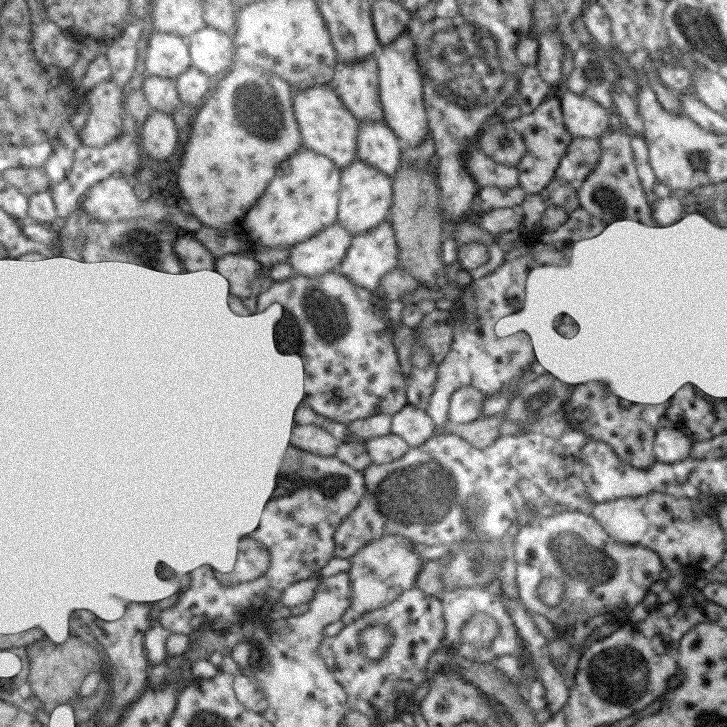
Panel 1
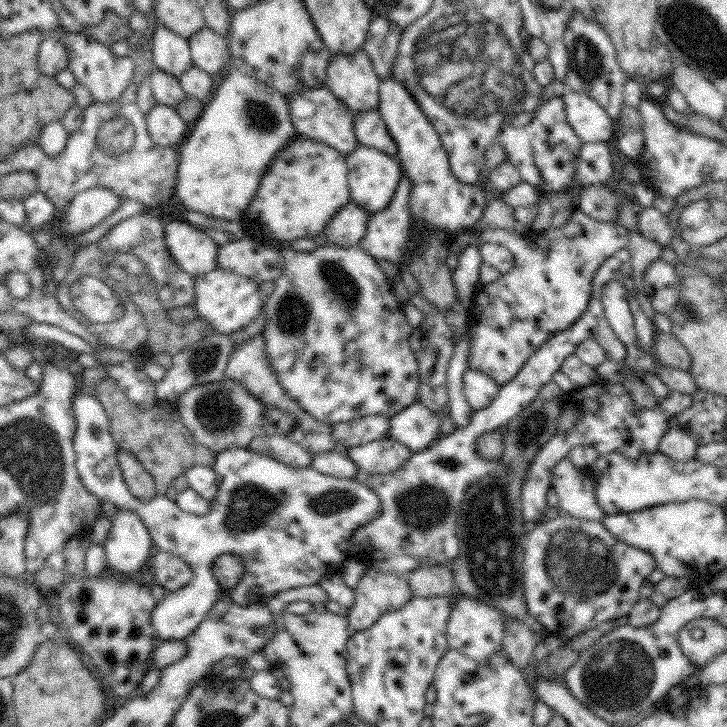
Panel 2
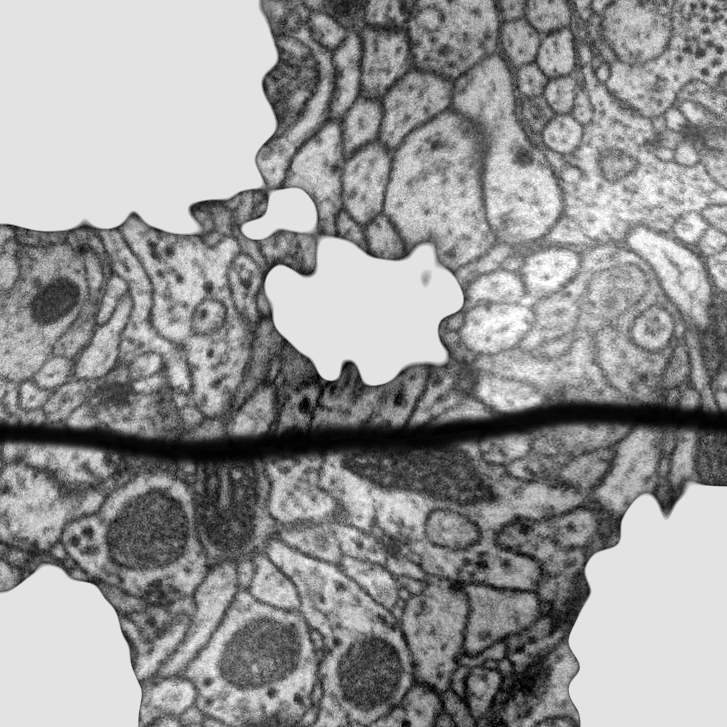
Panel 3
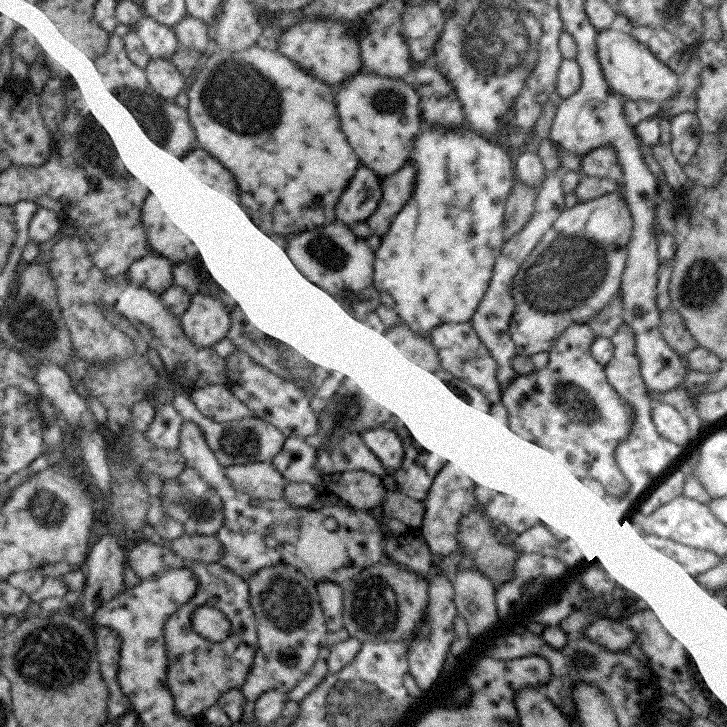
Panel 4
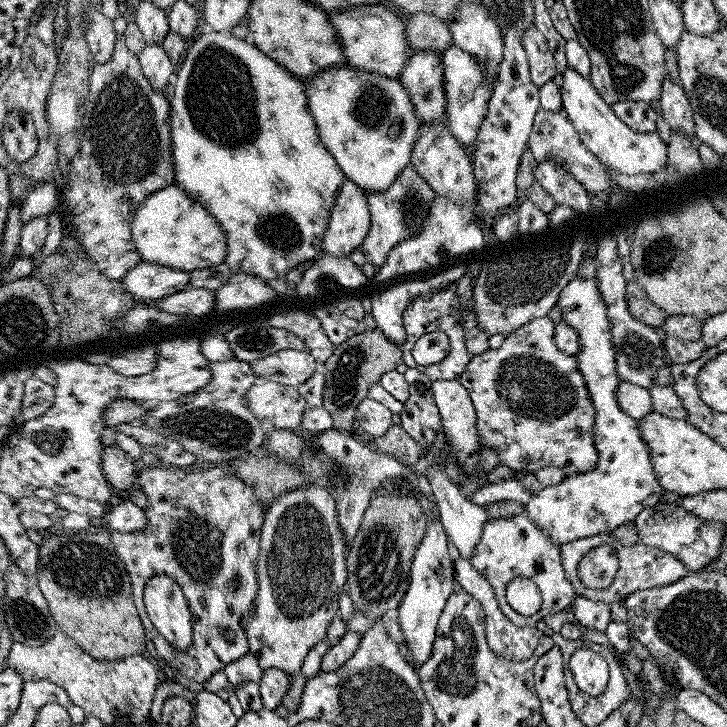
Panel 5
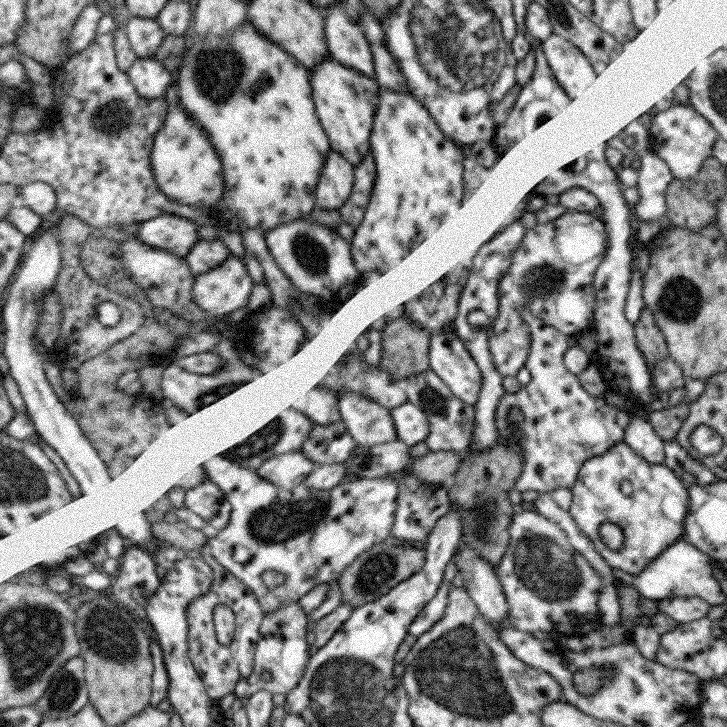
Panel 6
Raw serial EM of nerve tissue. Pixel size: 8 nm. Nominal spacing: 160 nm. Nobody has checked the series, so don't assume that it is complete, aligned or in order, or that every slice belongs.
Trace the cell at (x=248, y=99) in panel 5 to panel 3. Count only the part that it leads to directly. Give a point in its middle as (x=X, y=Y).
(x=432, y=192)

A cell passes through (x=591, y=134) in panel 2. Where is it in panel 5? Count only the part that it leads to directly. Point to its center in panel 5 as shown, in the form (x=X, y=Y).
(x=601, y=130)

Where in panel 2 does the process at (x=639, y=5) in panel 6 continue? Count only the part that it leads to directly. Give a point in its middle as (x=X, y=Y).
(x=704, y=98)

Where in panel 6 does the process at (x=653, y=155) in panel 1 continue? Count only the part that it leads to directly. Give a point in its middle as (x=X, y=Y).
(x=683, y=139)

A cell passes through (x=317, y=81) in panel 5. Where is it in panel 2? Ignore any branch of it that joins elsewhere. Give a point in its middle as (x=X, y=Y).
(x=374, y=173)

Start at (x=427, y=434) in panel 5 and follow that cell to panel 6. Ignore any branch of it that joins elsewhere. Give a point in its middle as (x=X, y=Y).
(x=452, y=421)

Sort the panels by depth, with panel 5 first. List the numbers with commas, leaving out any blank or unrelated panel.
5, 4, 6, 3, 2, 1

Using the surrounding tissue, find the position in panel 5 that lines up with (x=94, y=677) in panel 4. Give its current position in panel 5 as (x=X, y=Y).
(x=126, y=600)

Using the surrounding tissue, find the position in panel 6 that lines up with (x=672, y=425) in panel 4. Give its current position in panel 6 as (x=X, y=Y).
(x=644, y=441)

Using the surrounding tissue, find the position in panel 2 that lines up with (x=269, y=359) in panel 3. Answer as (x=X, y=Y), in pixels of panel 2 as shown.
(x=469, y=322)

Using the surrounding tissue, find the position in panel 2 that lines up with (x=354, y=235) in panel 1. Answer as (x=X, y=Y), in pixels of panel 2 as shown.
(x=371, y=224)

